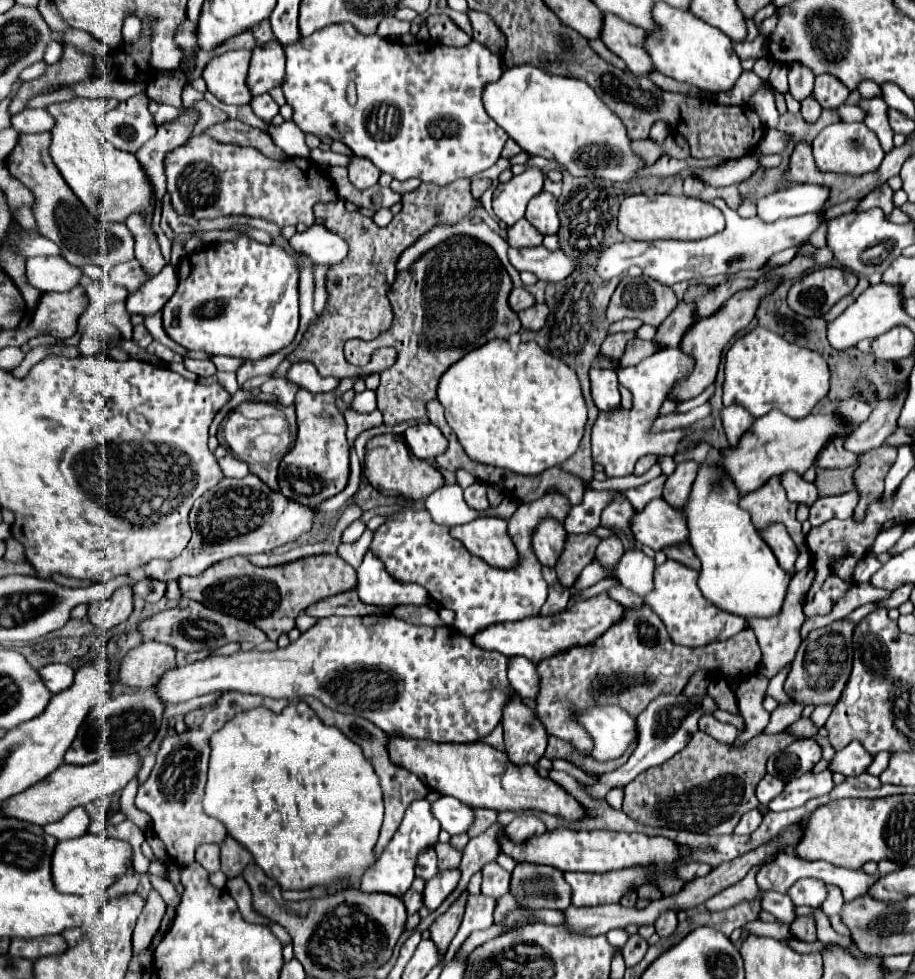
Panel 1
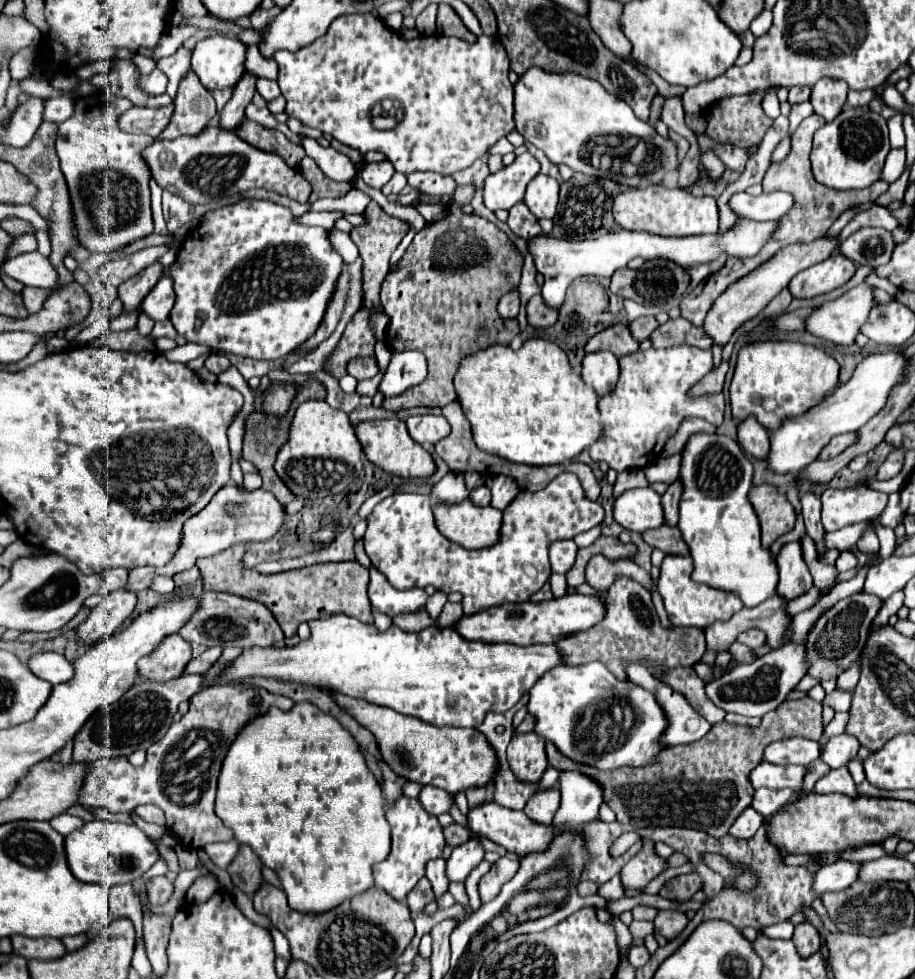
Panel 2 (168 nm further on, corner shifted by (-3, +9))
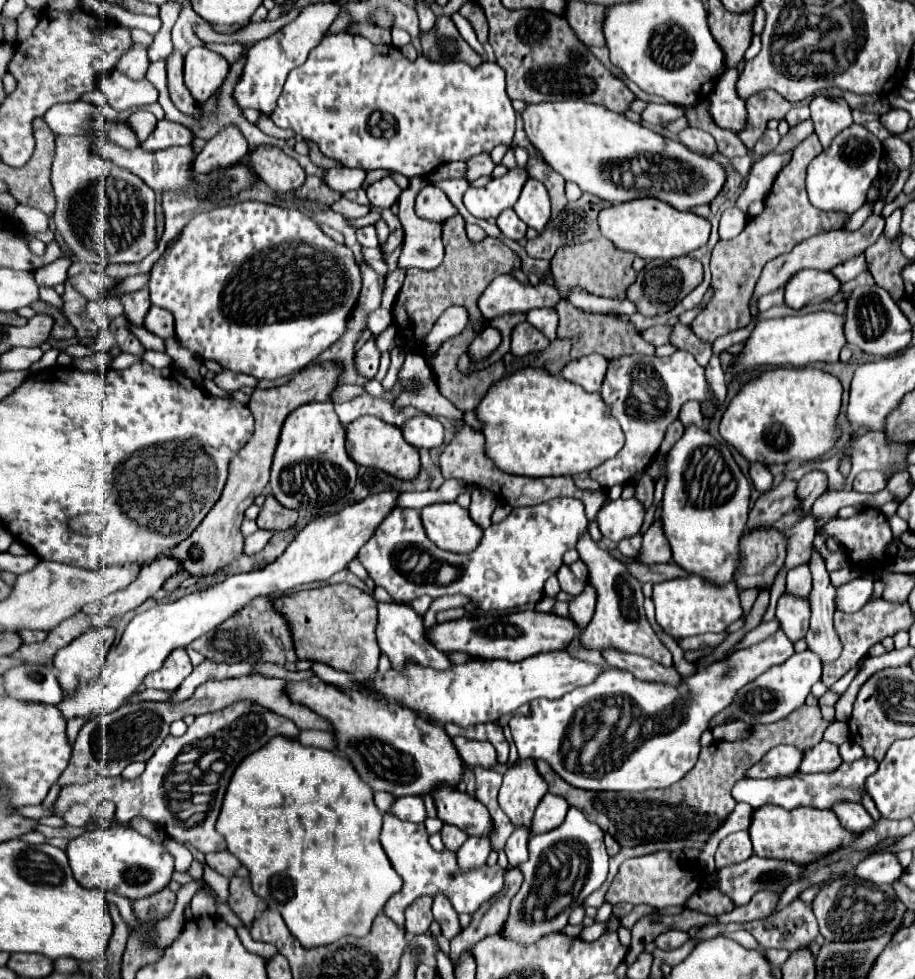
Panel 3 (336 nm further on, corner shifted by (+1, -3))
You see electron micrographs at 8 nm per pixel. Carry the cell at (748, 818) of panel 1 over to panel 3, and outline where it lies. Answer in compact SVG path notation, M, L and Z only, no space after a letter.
M737 832L737 834L729 834L727 838L721 840L717 852L715 852L715 868L725 868L737 862L747 860L753 854L753 846L751 846L751 838L749 832Z

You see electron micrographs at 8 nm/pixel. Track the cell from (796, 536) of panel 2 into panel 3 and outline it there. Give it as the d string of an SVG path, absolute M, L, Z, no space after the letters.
M756 589L742 590L740 592L739 597L743 609L743 616L747 616L750 613L758 593Z

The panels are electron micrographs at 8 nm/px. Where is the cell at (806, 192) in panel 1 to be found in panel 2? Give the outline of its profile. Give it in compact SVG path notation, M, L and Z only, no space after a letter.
M737 192L729 200L729 208L737 218L745 220L779 220L791 208L793 198L787 192L771 192L761 196L749 196Z

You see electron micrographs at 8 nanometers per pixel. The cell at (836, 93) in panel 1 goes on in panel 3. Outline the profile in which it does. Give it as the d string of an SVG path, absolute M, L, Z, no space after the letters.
M815 96L809 108L811 108L811 120L815 124L815 134L819 136L823 148L831 144L831 140L839 134L839 130L853 124L851 108L843 98Z

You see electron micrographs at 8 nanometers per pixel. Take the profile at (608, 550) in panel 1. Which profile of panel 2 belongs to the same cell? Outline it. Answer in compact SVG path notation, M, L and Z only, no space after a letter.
M593 556L587 564L587 584L597 590L599 598L603 598L603 592L621 574L637 580L645 588L651 588L651 576L633 560L607 560L605 556Z

